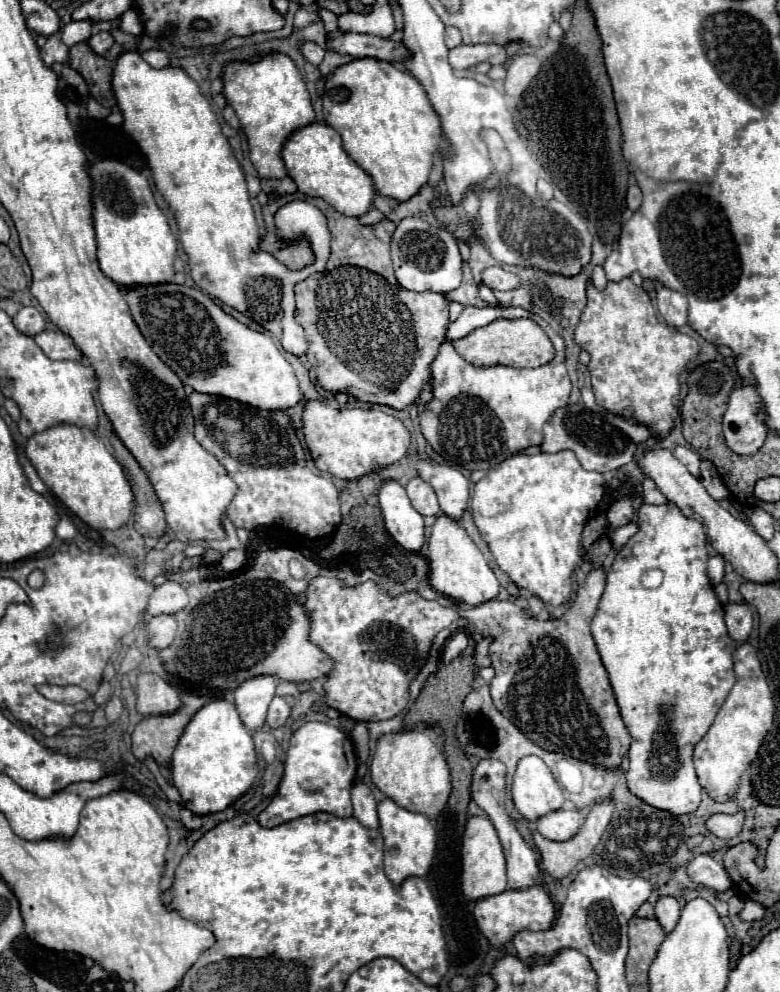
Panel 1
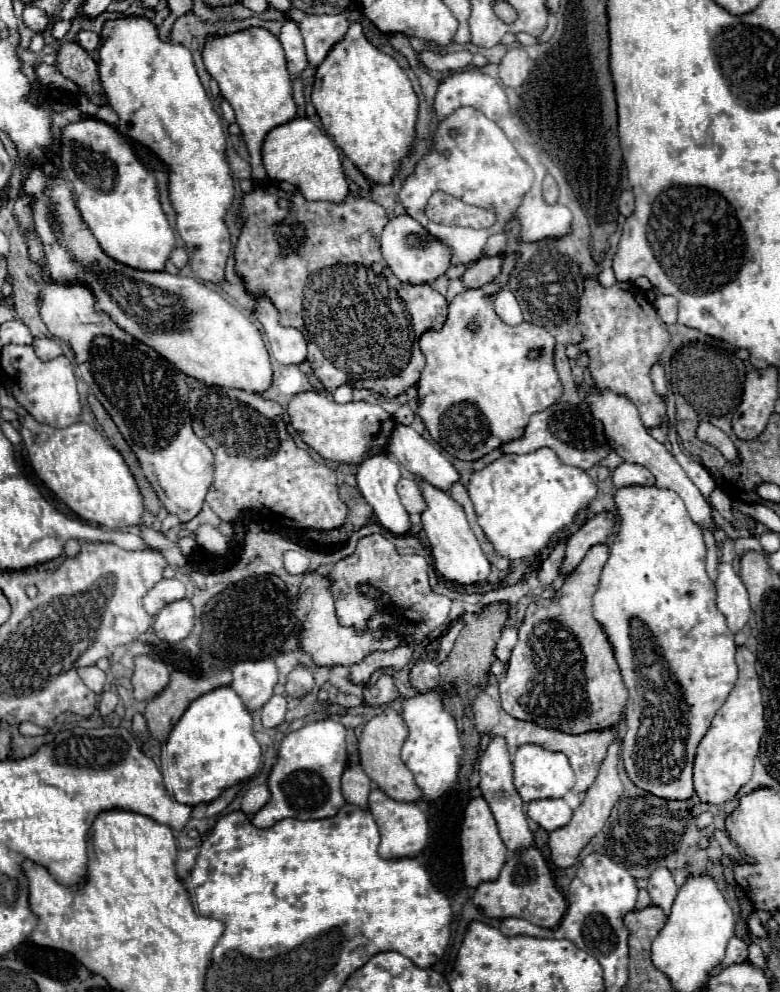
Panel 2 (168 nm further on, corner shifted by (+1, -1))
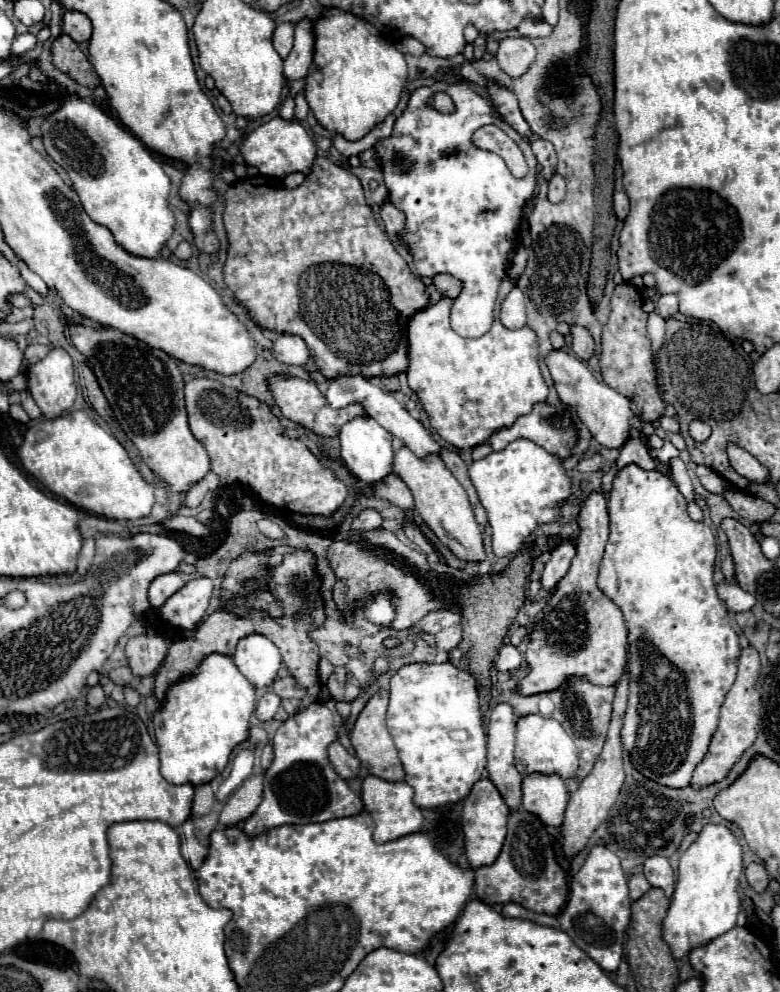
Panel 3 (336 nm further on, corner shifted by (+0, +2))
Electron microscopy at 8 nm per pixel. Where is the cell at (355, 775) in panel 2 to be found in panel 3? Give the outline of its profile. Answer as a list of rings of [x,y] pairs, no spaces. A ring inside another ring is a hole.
[[[334,742],[328,748],[328,756],[330,756],[330,762],[334,764],[336,772],[344,780],[352,780],[352,778],[356,778],[360,774],[360,762],[358,762],[358,758],[352,756],[352,754],[348,754],[340,742]]]

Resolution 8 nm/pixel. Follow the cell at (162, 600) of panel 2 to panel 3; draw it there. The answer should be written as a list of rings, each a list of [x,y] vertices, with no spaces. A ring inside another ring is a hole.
[[[170,572],[170,574],[162,574],[158,576],[148,590],[148,600],[152,608],[160,608],[174,592],[178,592],[178,588],[182,588],[182,584],[186,584],[178,572]]]

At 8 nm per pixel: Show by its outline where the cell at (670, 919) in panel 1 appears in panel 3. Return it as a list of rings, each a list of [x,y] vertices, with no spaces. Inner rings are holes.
[[[652,856],[644,862],[644,876],[654,888],[662,888],[670,898],[674,892],[674,870],[664,856]]]

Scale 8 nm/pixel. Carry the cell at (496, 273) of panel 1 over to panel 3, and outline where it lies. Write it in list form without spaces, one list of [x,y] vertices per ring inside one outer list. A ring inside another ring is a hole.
[[[450,274],[434,276],[434,284],[444,296],[450,296],[450,298],[456,298],[462,292],[462,282]]]

